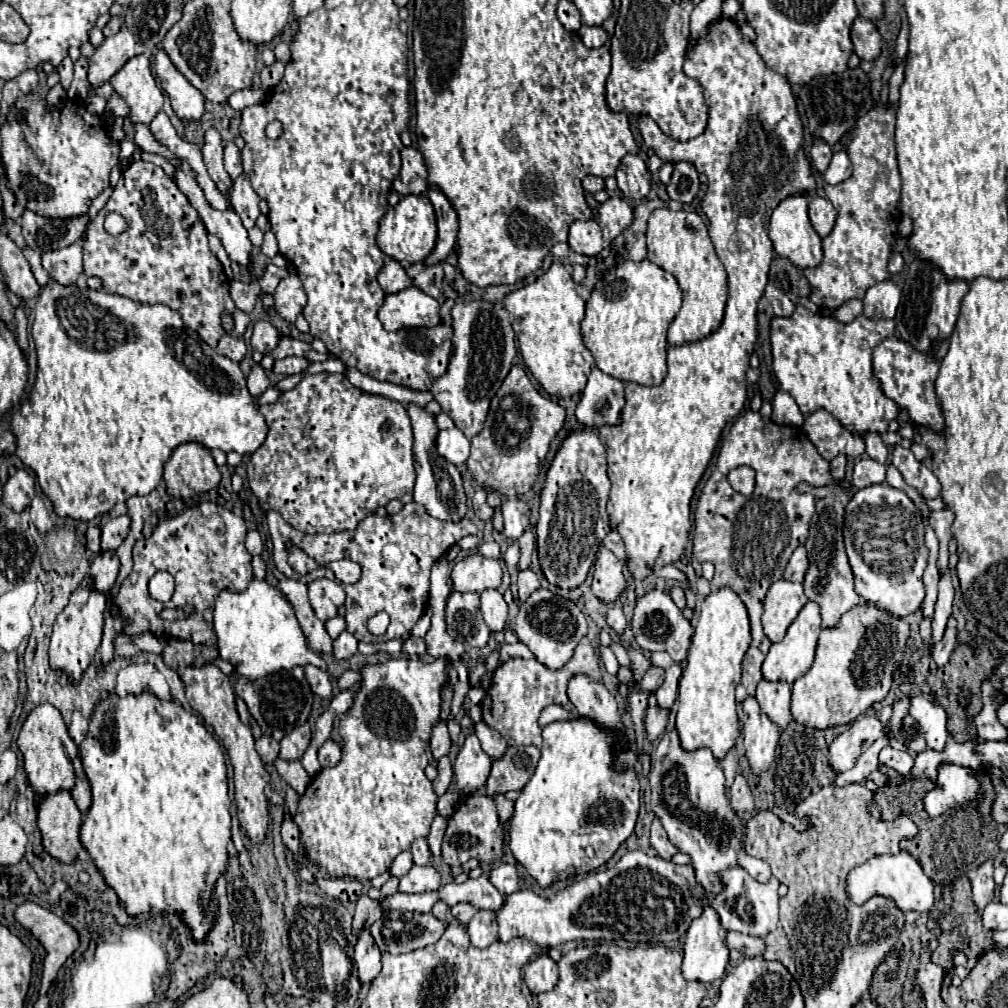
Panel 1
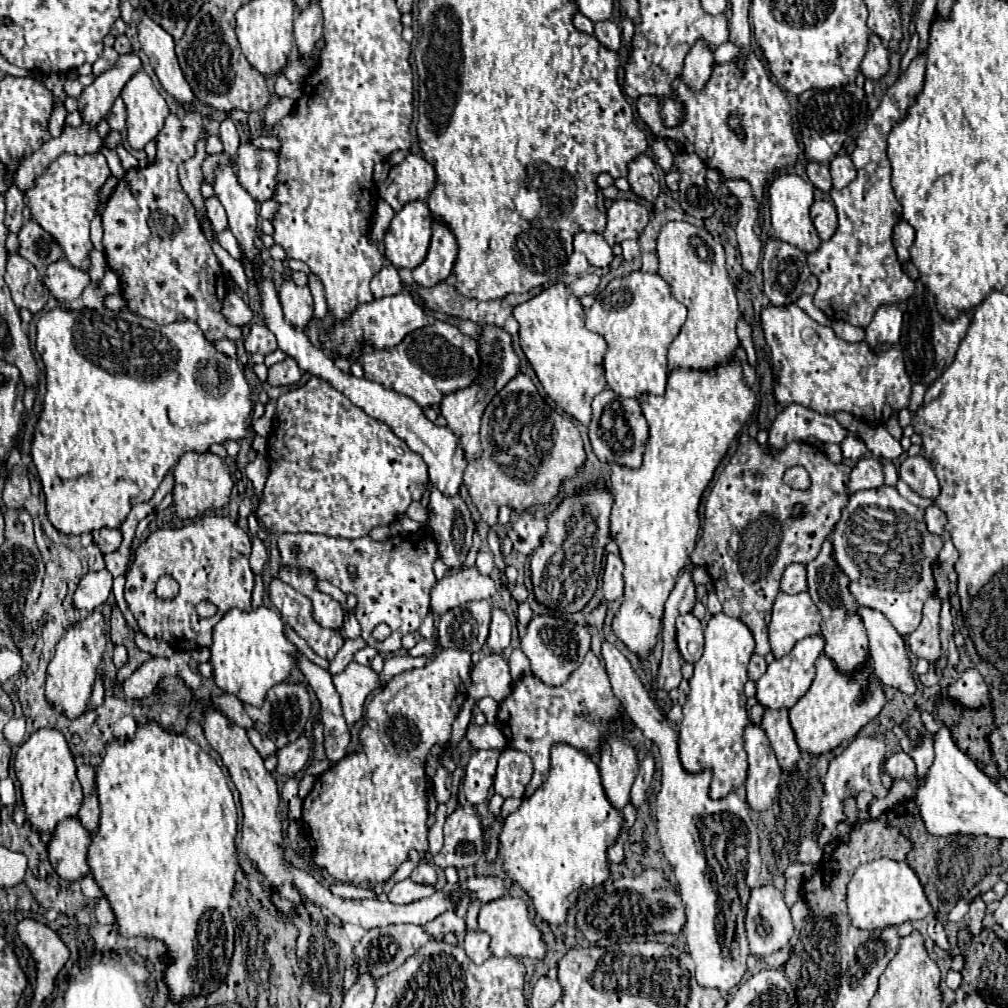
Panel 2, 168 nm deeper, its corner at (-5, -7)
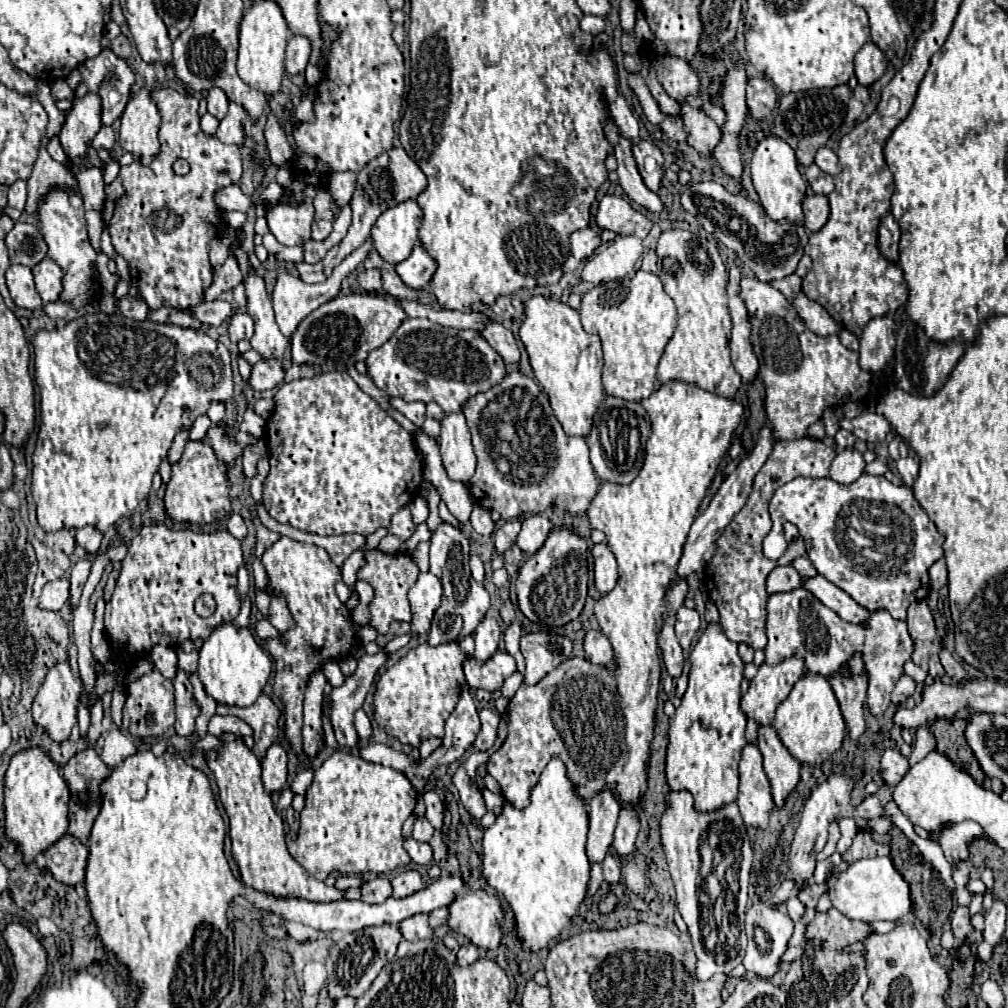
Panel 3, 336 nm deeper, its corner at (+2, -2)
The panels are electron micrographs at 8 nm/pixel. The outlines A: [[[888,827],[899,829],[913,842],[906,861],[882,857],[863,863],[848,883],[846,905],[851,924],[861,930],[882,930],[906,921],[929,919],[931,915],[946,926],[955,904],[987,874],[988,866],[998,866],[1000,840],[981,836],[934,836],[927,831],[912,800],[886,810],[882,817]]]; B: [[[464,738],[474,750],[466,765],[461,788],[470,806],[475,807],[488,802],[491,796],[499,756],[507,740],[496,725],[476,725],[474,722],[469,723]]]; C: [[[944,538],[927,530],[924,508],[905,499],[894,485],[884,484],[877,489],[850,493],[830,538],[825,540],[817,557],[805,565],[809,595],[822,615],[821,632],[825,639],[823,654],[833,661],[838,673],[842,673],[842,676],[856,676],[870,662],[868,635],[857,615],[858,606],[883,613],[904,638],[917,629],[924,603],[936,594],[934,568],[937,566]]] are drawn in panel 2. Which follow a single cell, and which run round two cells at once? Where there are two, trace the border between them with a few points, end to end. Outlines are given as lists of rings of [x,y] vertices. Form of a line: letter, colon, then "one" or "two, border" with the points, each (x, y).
A: two, border (906, 861), (906, 864), (918, 878), (931, 907), (932, 915)
B: two, border (474, 750), (496, 748), (500, 752)
C: two, border (830, 538), (832, 559), (848, 578), (848, 593), (858, 605)

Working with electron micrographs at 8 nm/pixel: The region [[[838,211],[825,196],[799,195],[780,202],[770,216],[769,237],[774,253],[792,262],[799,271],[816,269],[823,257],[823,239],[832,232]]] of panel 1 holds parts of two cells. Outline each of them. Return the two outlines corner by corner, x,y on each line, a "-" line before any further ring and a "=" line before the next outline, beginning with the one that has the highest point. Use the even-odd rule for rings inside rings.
799,195
786,198
780,202
770,216
769,237
774,247
774,253
780,258
792,262
799,271
816,269
823,257
823,239
814,230
808,214
809,196
=
810,195
808,214
814,230
820,235
820,238
824,239
834,229
838,211
827,197

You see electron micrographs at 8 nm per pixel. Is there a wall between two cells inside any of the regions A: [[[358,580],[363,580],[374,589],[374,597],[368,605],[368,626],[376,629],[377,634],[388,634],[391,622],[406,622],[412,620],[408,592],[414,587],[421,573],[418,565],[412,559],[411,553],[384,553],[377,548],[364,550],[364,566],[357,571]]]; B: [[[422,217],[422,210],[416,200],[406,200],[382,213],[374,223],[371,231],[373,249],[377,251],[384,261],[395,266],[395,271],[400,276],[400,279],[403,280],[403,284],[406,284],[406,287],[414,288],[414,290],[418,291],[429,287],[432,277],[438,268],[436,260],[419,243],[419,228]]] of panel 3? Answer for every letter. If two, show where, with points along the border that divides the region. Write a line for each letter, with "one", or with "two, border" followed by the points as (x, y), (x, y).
A: one
B: two, border (419, 243), (411, 250), (407, 257), (395, 266)

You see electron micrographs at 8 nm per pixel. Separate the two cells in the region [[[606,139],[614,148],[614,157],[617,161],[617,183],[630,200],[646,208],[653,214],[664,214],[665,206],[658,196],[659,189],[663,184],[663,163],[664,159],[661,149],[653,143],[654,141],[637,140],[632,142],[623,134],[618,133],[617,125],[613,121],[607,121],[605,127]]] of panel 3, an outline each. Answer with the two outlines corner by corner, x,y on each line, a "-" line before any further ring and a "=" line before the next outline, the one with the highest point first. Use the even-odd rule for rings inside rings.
607,121
605,127
606,139
609,140
611,147
614,148
614,157
617,161
617,183
630,200
646,208
653,214
664,214
665,206
658,194
652,192
643,182
638,173
638,167
634,161
631,147
633,142
623,134
618,133
617,125
613,121
=
637,140
633,142
631,152
645,186
658,194
663,184
662,166
665,158
663,158
661,149
653,142

